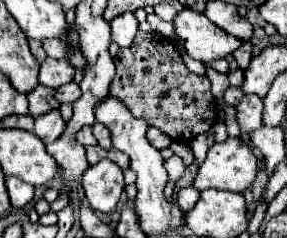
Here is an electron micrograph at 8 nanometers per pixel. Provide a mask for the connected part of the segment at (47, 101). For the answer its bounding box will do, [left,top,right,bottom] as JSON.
[28,85,60,115]

